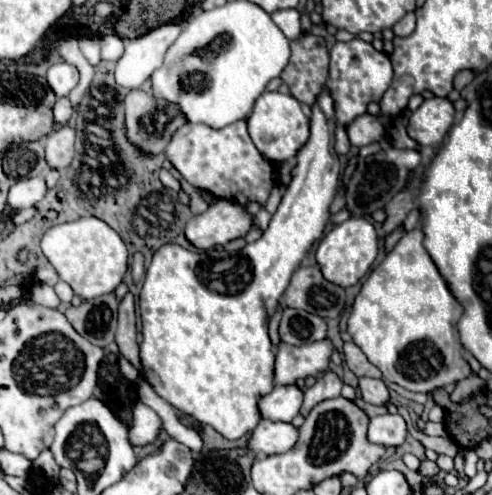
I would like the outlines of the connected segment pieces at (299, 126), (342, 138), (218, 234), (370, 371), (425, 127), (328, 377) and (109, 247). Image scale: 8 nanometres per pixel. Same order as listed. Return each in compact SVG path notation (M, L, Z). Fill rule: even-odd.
M265 91L253 105L251 115L247 117L247 131L253 139L253 145L257 151L275 163L291 161L295 153L305 145L309 139L309 117L303 109L303 105L293 97L279 91Z
M337 127L337 131L335 131L335 137L337 137L337 141L335 141L335 151L337 151L339 155L347 155L347 153L349 153L349 147L351 147L351 143L349 143L349 139L347 139L345 127Z
M215 199L205 213L195 215L189 221L185 235L197 249L211 249L237 237L245 237L253 223L253 215L249 215L243 205Z
M347 341L345 345L343 345L343 357L345 357L345 363L347 363L347 367L357 375L357 377L381 377L381 373L377 371L377 367L373 367L369 361L367 361L367 357L365 357L365 353L353 343L353 341Z
M431 97L421 103L417 111L413 111L407 133L411 139L415 139L421 147L431 145L439 147L453 125L455 109L453 103L445 97Z
M327 371L325 375L321 375L321 377L317 379L317 383L315 383L313 387L309 387L309 389L305 391L305 395L303 395L303 405L301 405L301 411L299 411L299 413L301 413L303 417L307 417L309 411L311 411L317 403L321 403L321 401L325 401L325 399L339 397L339 395L341 395L341 387L343 387L341 379L339 379L333 371Z
M83 217L51 227L41 239L41 249L59 277L69 283L81 299L87 301L113 293L127 271L129 253L123 239L97 217Z

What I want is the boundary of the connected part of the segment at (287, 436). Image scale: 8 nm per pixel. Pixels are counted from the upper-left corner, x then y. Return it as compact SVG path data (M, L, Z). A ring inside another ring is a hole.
M259 421L247 439L247 449L255 455L277 455L285 453L297 443L297 429L291 423L269 423Z

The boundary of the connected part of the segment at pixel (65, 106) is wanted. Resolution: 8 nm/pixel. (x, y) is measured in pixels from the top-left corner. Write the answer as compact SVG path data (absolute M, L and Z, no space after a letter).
M61 97L61 99L57 99L57 103L55 103L55 107L53 107L55 123L59 123L59 125L65 125L65 123L69 121L71 113L73 113L73 107L71 107L69 99L67 99L67 97Z

